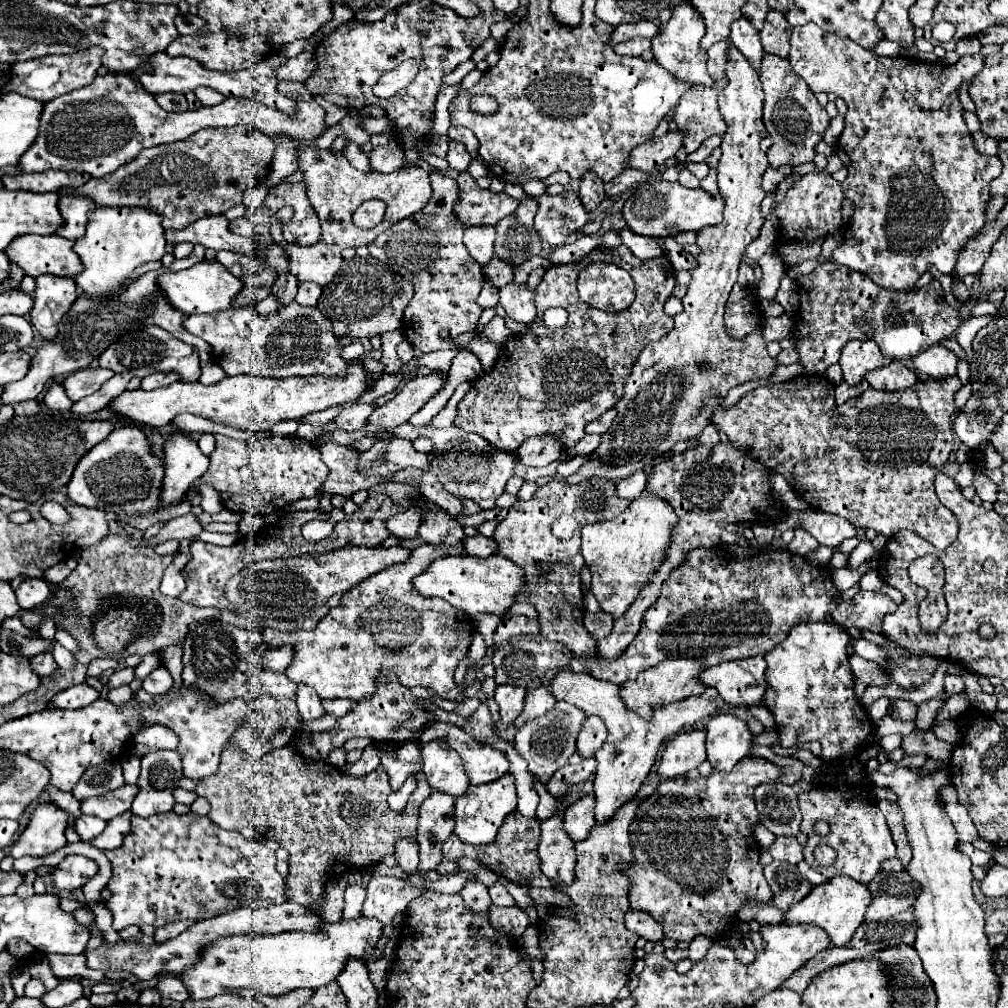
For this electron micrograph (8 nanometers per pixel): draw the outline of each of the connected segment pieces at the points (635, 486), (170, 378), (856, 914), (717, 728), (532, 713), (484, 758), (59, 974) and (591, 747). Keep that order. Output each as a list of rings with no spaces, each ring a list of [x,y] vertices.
[[[637,470],[635,474],[617,482],[617,494],[621,494],[623,498],[639,498],[639,494],[645,488],[645,480],[647,480],[647,474],[643,470]]]
[[[157,372],[157,374],[151,374],[151,376],[143,378],[143,380],[141,380],[141,386],[139,386],[139,388],[141,388],[141,390],[163,388],[163,386],[169,386],[169,384],[173,384],[175,380],[179,380],[175,372],[167,372],[167,374],[163,374],[163,372]]]
[[[837,876],[831,878],[825,884],[819,884],[813,888],[813,894],[809,894],[809,898],[803,898],[801,902],[797,902],[797,906],[791,906],[791,910],[787,910],[785,918],[787,924],[813,924],[823,928],[829,936],[831,936],[831,946],[845,946],[855,930],[863,924],[865,920],[865,910],[871,904],[873,894],[869,892],[869,888],[853,878],[845,878],[845,876]]]
[[[721,714],[707,722],[707,760],[715,770],[731,772],[739,760],[749,756],[751,744],[753,734],[745,720]]]
[[[539,686],[539,688],[535,688],[535,690],[527,690],[527,696],[525,696],[525,710],[521,712],[521,718],[517,718],[515,726],[519,728],[525,720],[537,718],[537,716],[549,712],[555,702],[557,702],[557,700],[553,698],[551,690],[547,690],[545,686]]]
[[[433,722],[425,728],[421,738],[423,744],[435,739],[443,739],[455,752],[459,752],[469,782],[475,786],[493,782],[509,772],[509,760],[501,750],[475,740],[463,728],[457,728],[453,724]]]
[[[83,953],[78,955],[48,954],[47,958],[53,974],[59,979],[81,976],[96,983],[107,981],[104,972],[87,967],[86,956]]]
[[[589,716],[577,738],[577,752],[583,758],[591,758],[603,746],[605,738],[607,738],[607,730],[605,730],[605,724],[601,722],[601,718]]]

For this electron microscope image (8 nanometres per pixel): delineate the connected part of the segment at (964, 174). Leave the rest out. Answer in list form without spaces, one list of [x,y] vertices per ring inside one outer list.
[[[805,24],[805,26],[793,28],[789,42],[791,42],[789,62],[791,62],[793,70],[807,82],[809,90],[811,92],[819,90],[819,92],[827,92],[827,94],[837,94],[847,104],[845,130],[843,130],[843,134],[841,134],[841,138],[837,142],[837,154],[839,154],[843,166],[849,170],[849,176],[841,184],[841,190],[843,190],[843,196],[855,206],[855,212],[853,212],[849,222],[841,230],[843,242],[835,248],[833,262],[843,264],[843,266],[847,266],[851,270],[863,272],[865,276],[869,276],[879,286],[889,286],[889,288],[895,288],[895,290],[909,290],[909,288],[913,288],[915,282],[919,280],[919,276],[923,272],[927,272],[931,266],[935,266],[939,272],[951,272],[955,268],[955,260],[957,260],[961,248],[987,222],[985,210],[987,210],[987,204],[991,200],[989,182],[1001,174],[1001,160],[999,158],[981,158],[981,154],[977,154],[977,150],[973,150],[973,140],[971,140],[971,134],[969,134],[969,130],[967,130],[967,126],[963,122],[963,108],[961,108],[959,98],[957,98],[957,88],[961,86],[961,82],[963,80],[971,82],[973,74],[977,74],[977,70],[981,70],[981,54],[965,56],[965,58],[961,58],[959,64],[945,66],[945,68],[943,68],[943,64],[915,62],[913,58],[907,58],[907,56],[885,58],[885,56],[877,56],[877,54],[873,54],[869,50],[863,50],[861,46],[857,46],[855,42],[849,42],[847,38],[837,38],[835,34],[825,34],[825,30],[821,30],[819,26],[813,26],[813,24]]]

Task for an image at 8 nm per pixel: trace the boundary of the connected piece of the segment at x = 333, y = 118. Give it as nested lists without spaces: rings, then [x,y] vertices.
[[[315,96],[315,100],[325,106],[325,110],[327,110],[327,124],[329,124],[329,126],[337,126],[337,124],[343,120],[343,116],[347,114],[345,108],[337,108],[337,106],[333,106],[333,104],[325,102],[325,100],[321,100],[321,96]]]

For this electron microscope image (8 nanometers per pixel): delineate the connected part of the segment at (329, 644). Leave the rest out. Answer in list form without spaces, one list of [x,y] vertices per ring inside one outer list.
[[[463,542],[449,546],[449,544],[423,544],[411,552],[409,562],[393,564],[387,570],[381,570],[361,582],[357,588],[353,588],[349,594],[345,594],[345,602],[341,602],[339,608],[333,608],[325,618],[319,620],[319,624],[311,631],[299,631],[300,644],[295,648],[295,658],[287,668],[287,676],[293,682],[305,682],[311,688],[317,690],[319,698],[365,698],[373,694],[375,690],[375,678],[381,670],[391,670],[397,674],[399,682],[413,688],[423,686],[435,692],[437,698],[443,700],[457,700],[459,692],[465,690],[465,686],[457,686],[453,680],[455,668],[461,658],[469,652],[469,646],[473,642],[473,618],[467,614],[459,614],[449,602],[439,598],[423,598],[411,584],[411,580],[419,574],[423,574],[431,560],[443,558],[443,556],[465,556]]]

